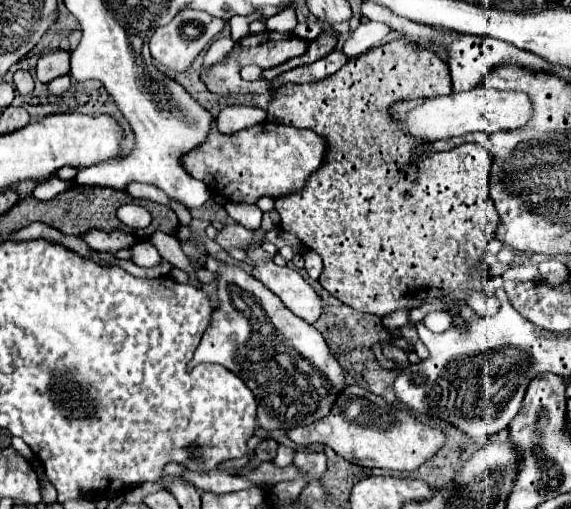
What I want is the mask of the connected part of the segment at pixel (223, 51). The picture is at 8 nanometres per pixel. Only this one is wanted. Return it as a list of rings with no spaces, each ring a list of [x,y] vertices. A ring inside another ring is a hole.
[[[221,37],[221,39],[217,39],[217,41],[209,47],[209,51],[205,53],[205,57],[203,57],[203,67],[213,67],[213,65],[219,63],[221,59],[225,59],[225,55],[231,51],[233,45],[235,45],[235,41],[233,41],[231,37]]]

